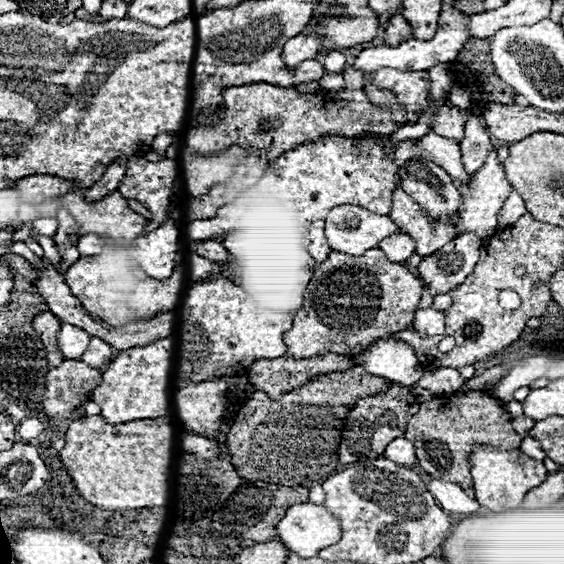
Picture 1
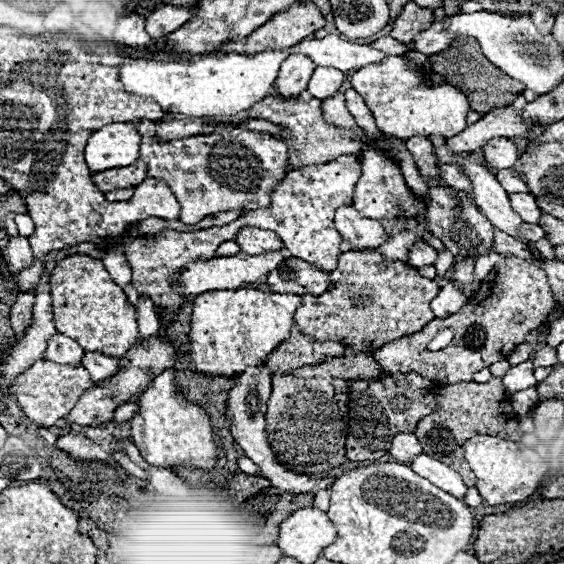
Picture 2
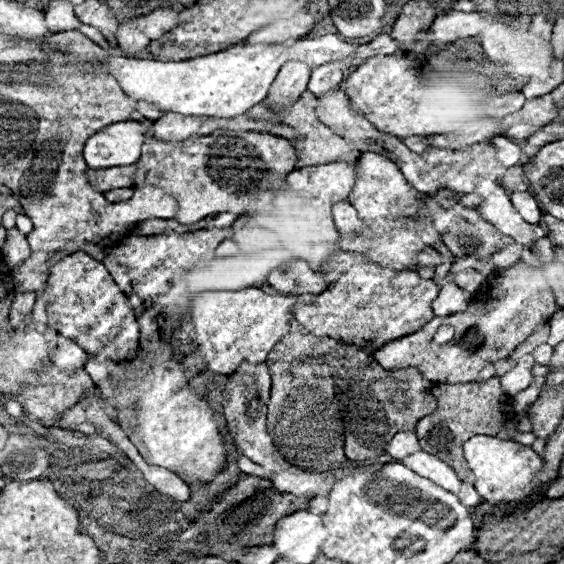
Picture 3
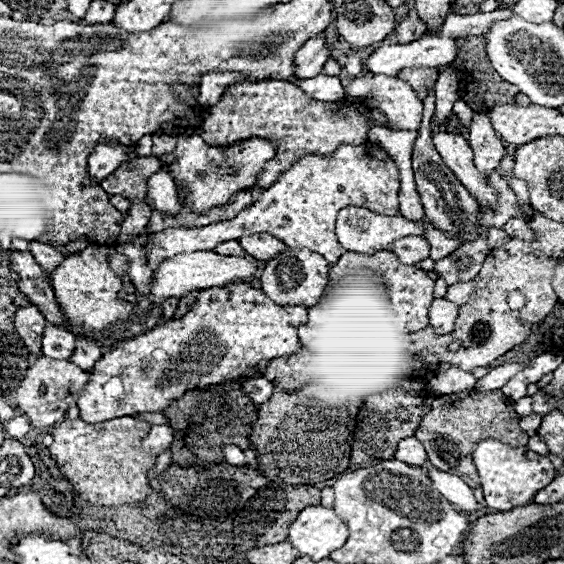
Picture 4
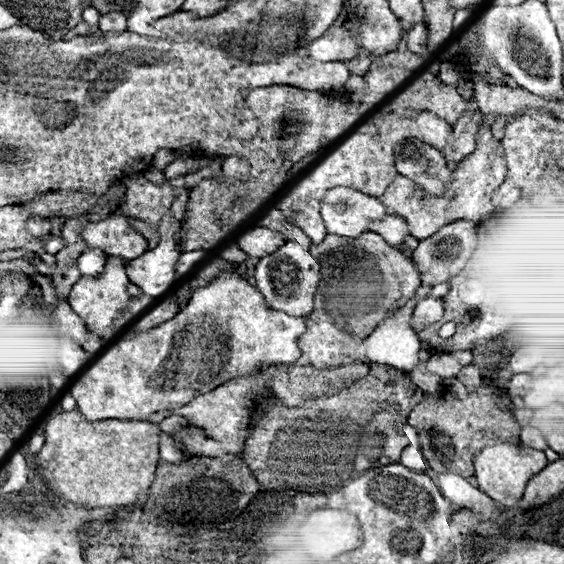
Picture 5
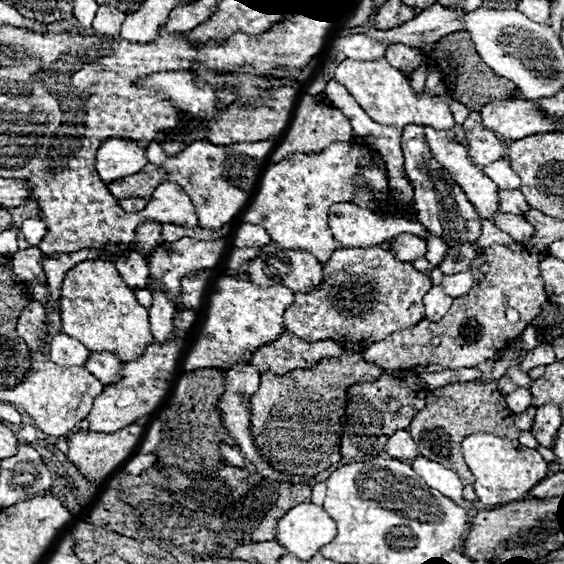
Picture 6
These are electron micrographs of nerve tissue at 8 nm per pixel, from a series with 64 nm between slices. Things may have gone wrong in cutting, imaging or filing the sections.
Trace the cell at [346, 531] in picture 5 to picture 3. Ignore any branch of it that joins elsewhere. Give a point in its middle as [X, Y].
[296, 539]

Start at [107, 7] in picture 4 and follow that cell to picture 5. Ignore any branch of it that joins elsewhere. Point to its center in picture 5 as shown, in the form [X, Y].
[117, 22]

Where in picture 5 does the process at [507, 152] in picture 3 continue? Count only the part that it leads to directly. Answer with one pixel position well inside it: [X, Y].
[463, 136]

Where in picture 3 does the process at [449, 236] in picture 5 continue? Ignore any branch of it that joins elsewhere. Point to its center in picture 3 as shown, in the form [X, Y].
[473, 284]

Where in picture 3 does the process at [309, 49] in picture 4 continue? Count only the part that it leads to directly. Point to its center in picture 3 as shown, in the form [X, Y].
[291, 82]

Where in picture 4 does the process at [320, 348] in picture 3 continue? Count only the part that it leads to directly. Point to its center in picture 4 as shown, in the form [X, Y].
[292, 373]

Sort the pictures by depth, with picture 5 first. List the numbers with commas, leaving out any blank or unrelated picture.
5, 1, 4, 6, 2, 3

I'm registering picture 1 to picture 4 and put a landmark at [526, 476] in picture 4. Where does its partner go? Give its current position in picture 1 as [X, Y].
[517, 475]

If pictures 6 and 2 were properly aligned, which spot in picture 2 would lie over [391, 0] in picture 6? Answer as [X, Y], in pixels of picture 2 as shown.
[409, 10]

